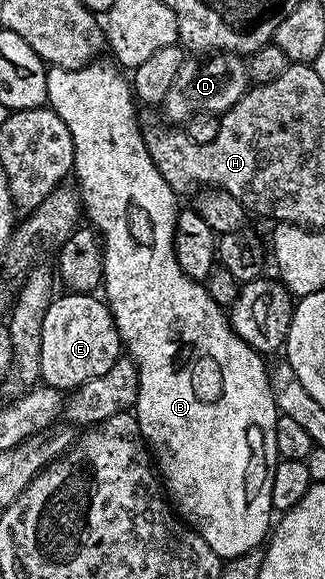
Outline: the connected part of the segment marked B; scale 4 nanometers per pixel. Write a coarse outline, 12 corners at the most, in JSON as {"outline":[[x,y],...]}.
{"outline":[[115,64],[49,68],[134,416],[221,559],[265,544],[265,358],[176,258]]}

